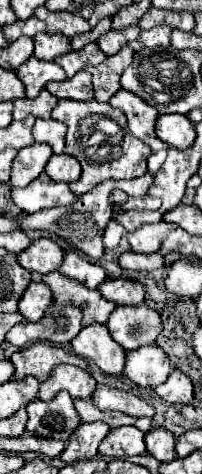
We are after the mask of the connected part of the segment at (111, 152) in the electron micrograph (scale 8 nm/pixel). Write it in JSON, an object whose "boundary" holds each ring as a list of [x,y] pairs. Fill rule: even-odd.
{"boundary":[[[61,99],[53,109],[53,119],[63,121],[67,125],[67,139],[65,139],[65,153],[75,155],[83,167],[79,181],[71,183],[71,191],[75,195],[83,195],[91,191],[97,183],[105,179],[135,179],[147,171],[147,159],[153,153],[143,141],[131,137],[127,133],[127,119],[123,111],[117,111],[109,103],[99,101],[65,101]],[[97,115],[97,123],[89,129],[83,127],[87,117]]]}

